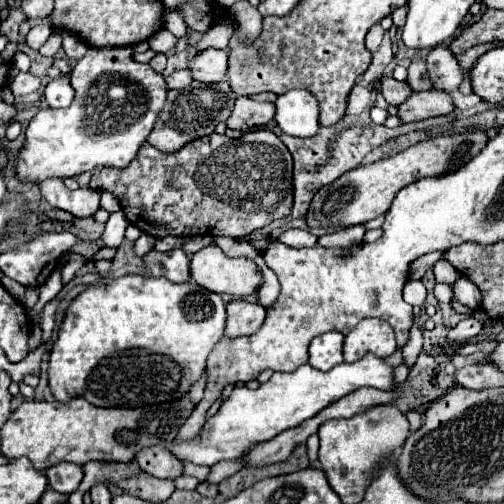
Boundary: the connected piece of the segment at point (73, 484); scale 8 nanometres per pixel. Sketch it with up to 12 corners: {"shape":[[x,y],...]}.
{"shape":[[76,463],[46,469],[48,485],[68,495],[78,489],[84,471]]}

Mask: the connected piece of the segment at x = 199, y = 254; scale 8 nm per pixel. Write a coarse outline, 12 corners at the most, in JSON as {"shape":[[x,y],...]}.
{"shape":[[218,245],[196,251],[192,279],[214,293],[246,297],[262,285],[250,259]]}

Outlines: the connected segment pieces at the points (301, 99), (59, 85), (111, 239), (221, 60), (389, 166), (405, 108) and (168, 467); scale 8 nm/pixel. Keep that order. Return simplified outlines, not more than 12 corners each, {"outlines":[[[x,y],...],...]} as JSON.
{"outlines":[[[308,89],[276,99],[274,121],[294,137],[320,129],[320,107]],[[68,77],[46,85],[50,107],[68,107],[74,99]],[[122,211],[110,215],[100,237],[104,247],[118,247],[128,219]],[[210,47],[188,67],[196,81],[220,83],[228,73],[228,51]],[[484,131],[436,137],[346,171],[314,195],[310,229],[354,227],[402,187],[458,171]],[[448,91],[412,93],[398,109],[404,123],[448,115]],[[162,445],[138,451],[134,461],[158,479],[182,475],[182,463]]]}

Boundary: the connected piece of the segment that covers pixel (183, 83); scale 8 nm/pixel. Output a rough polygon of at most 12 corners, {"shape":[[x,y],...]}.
{"shape":[[190,69],[174,71],[166,77],[170,89],[184,89],[192,79]]}

